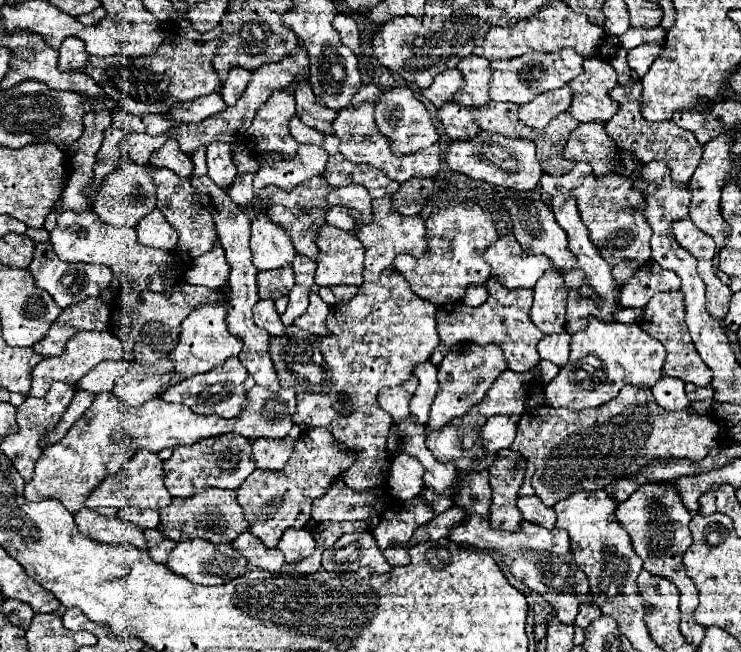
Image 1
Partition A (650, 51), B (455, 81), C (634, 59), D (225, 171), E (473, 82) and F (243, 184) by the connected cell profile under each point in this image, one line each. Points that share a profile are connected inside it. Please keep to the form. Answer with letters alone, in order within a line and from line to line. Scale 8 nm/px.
A C
B
D
E
F

